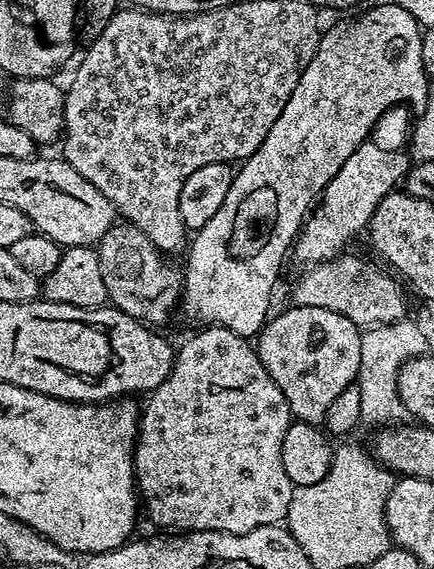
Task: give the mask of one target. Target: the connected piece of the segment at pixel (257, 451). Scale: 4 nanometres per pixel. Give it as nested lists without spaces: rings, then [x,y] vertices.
[[[211,324],[209,327],[202,327],[195,337],[190,337],[183,343],[182,349],[177,350],[174,366],[168,375],[168,379],[164,379],[164,383],[160,383],[160,387],[156,387],[153,393],[145,398],[144,404],[140,409],[140,420],[138,423],[138,439],[134,446],[134,476],[136,478],[136,488],[140,494],[141,500],[144,502],[144,513],[150,516],[150,521],[154,525],[159,525],[162,531],[181,531],[182,533],[199,533],[200,531],[220,531],[221,533],[247,533],[248,531],[256,531],[256,527],[264,527],[265,525],[276,525],[286,520],[286,512],[292,503],[292,495],[296,486],[288,479],[287,473],[284,471],[284,463],[280,459],[280,447],[284,447],[284,431],[288,431],[292,414],[288,403],[284,399],[284,395],[280,391],[280,387],[276,387],[276,383],[272,379],[272,375],[268,375],[268,371],[264,367],[264,363],[258,358],[258,350],[247,338],[236,335],[236,331],[225,329],[223,325]]]

